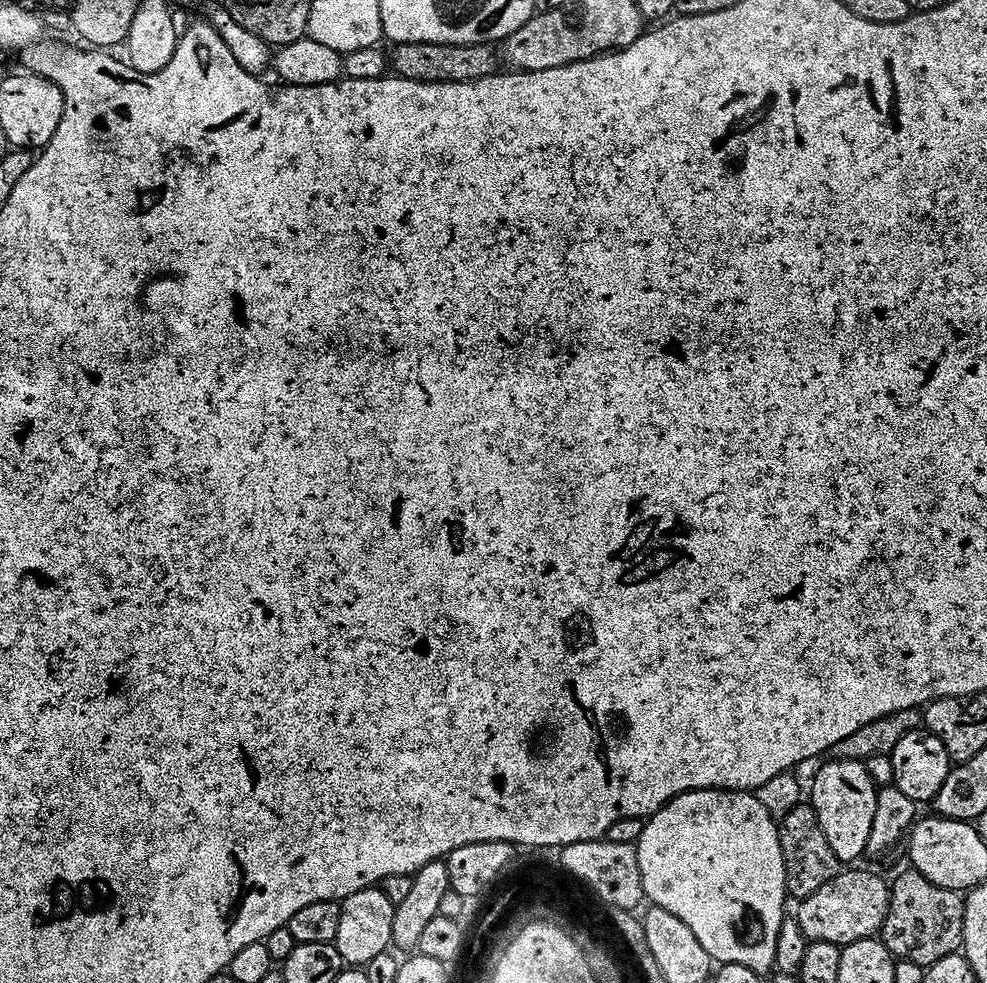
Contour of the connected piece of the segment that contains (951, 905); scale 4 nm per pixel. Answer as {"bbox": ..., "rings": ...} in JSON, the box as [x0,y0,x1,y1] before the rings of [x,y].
{"bbox":[882,870,965,966],"rings":[[[908,870],[890,888],[888,916],[882,925],[882,939],[893,956],[912,960],[921,966],[931,966],[952,953],[959,953],[956,936],[964,936],[960,929],[960,903],[965,897],[948,888],[931,884],[925,876]]]}

